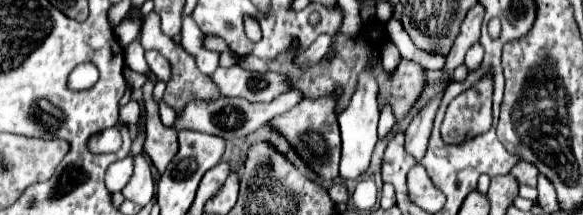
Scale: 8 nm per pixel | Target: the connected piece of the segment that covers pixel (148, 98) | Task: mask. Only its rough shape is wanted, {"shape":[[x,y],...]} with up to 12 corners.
{"shape":[[157,78],[143,86],[147,110],[145,152],[159,172],[177,154],[177,132],[159,120],[153,100]]}

